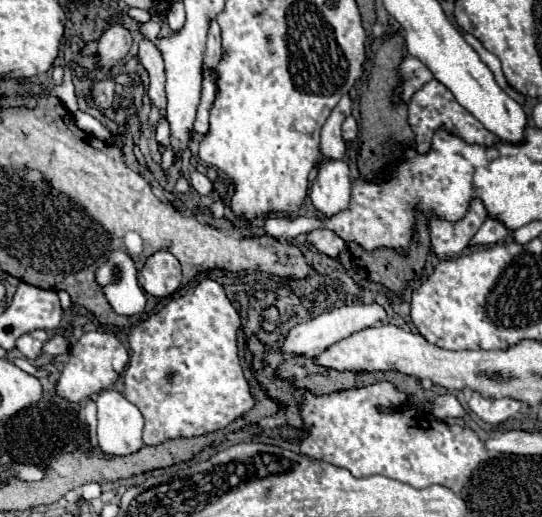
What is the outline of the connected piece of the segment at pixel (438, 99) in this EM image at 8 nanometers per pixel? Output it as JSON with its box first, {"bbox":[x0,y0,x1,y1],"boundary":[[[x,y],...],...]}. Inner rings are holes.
{"bbox":[408,80,498,152],"boundary":[[[430,80],[428,84],[424,84],[424,86],[412,96],[412,100],[410,100],[410,104],[408,104],[408,122],[410,122],[410,126],[412,126],[414,134],[416,134],[414,138],[416,138],[416,148],[418,148],[418,152],[426,152],[426,150],[430,148],[432,134],[434,134],[434,130],[438,130],[440,126],[444,126],[446,130],[454,132],[456,136],[462,136],[462,140],[466,140],[466,142],[470,142],[470,144],[486,144],[486,146],[490,146],[490,144],[498,142],[498,138],[496,138],[492,132],[488,132],[466,108],[462,108],[462,106],[456,102],[456,98],[452,96],[452,92],[450,92],[444,84],[440,84],[438,80]]]}

